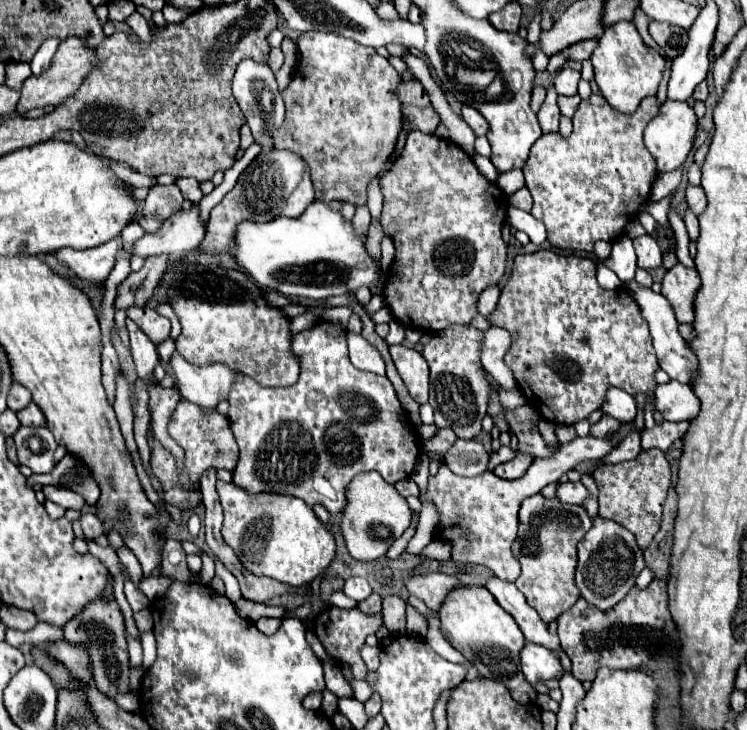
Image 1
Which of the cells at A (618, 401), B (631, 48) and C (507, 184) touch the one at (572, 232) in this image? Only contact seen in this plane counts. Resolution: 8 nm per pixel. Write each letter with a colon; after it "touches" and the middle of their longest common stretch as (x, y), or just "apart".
A: apart
B: touches (622, 111)
C: touches (524, 176)

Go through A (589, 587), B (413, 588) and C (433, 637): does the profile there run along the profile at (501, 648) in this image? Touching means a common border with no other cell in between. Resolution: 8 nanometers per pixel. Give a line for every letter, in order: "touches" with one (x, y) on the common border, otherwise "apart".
A: apart
B: touches (446, 596)
C: touches (447, 639)

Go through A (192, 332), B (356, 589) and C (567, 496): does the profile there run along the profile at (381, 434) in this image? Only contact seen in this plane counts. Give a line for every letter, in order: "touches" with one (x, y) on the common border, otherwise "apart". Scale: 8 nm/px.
A: touches (277, 386)
B: apart
C: apart

